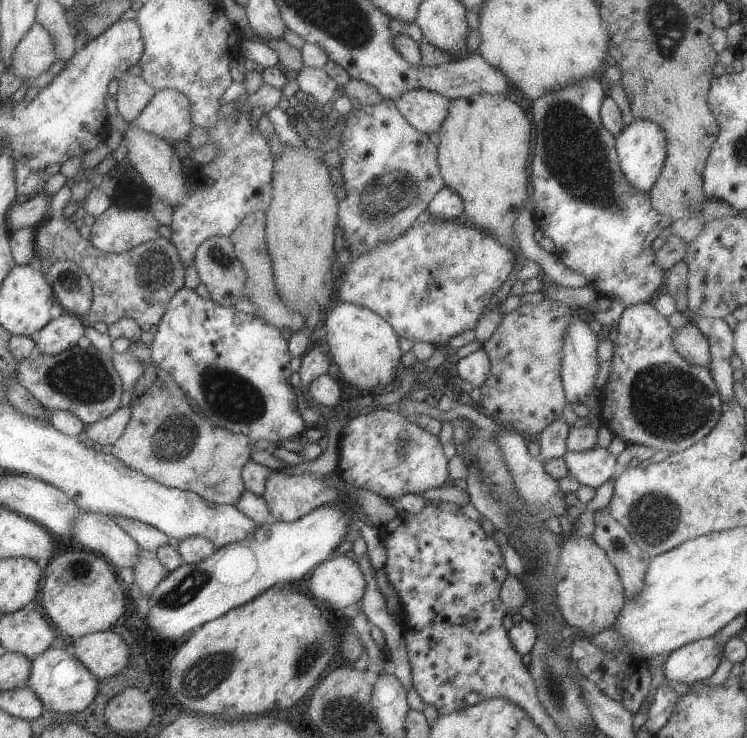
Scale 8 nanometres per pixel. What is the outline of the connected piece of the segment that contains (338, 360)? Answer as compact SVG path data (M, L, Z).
M337 302L325 316L325 334L327 334L327 352L329 358L337 366L339 382L345 386L357 388L361 394L369 394L369 390L391 382L399 370L399 336L393 326L375 314L369 308Z

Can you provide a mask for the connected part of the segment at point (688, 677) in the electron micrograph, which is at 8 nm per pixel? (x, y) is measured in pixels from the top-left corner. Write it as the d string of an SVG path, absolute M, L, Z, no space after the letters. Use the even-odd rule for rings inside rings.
M715 636L685 644L667 656L663 664L665 680L679 680L687 686L703 684L719 666L721 652L723 646L717 644Z

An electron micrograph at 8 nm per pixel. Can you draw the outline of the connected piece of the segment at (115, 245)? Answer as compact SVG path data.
M109 206L105 214L95 218L89 242L105 254L123 254L157 238L157 220L149 210Z

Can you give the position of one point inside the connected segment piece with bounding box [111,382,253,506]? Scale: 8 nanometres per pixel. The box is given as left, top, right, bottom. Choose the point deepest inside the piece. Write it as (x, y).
(166, 439)

